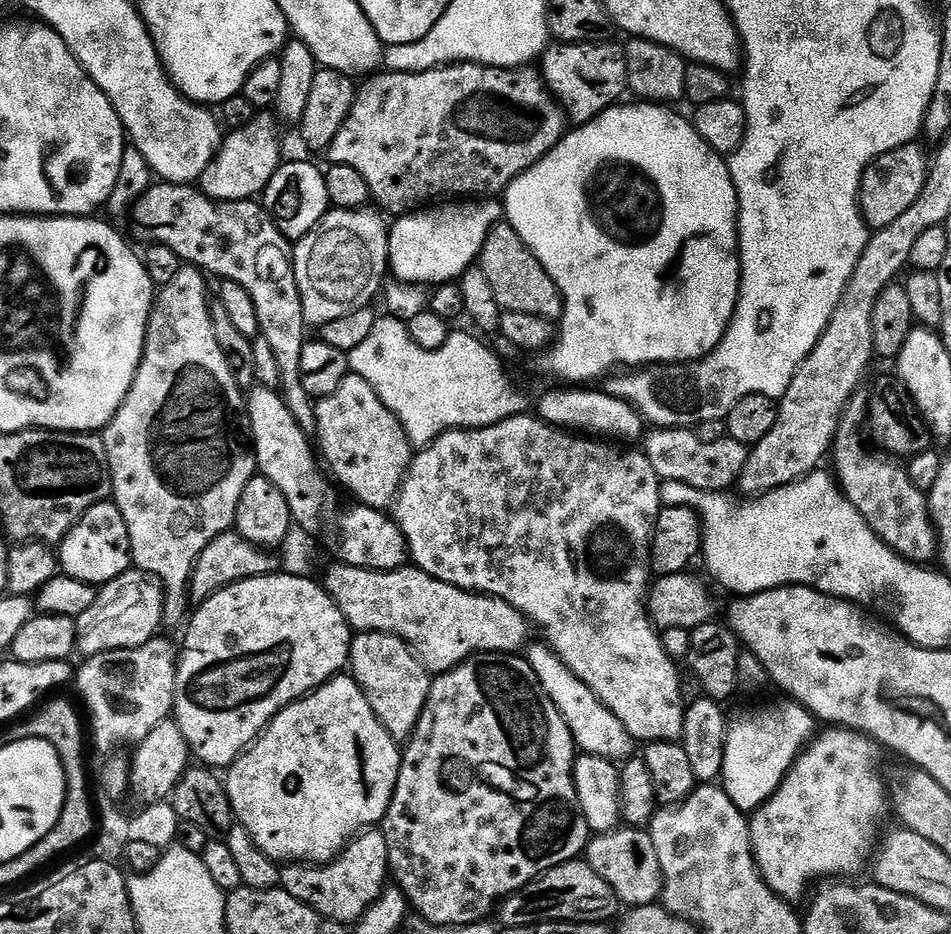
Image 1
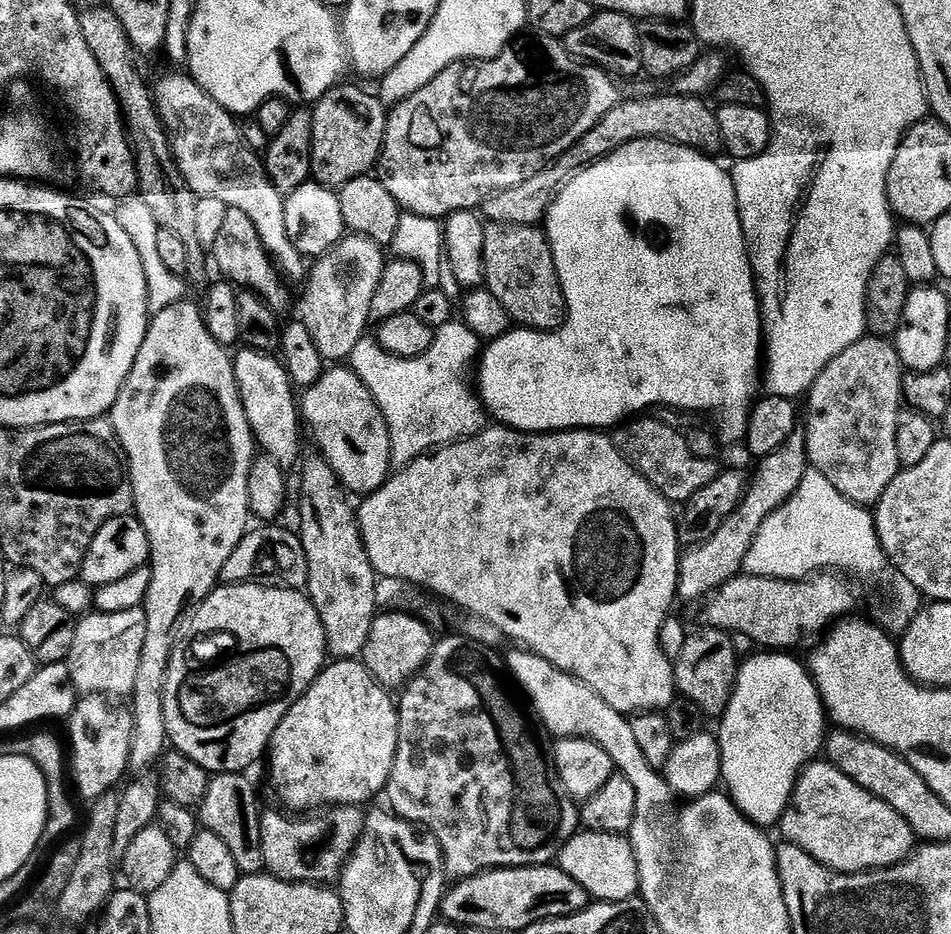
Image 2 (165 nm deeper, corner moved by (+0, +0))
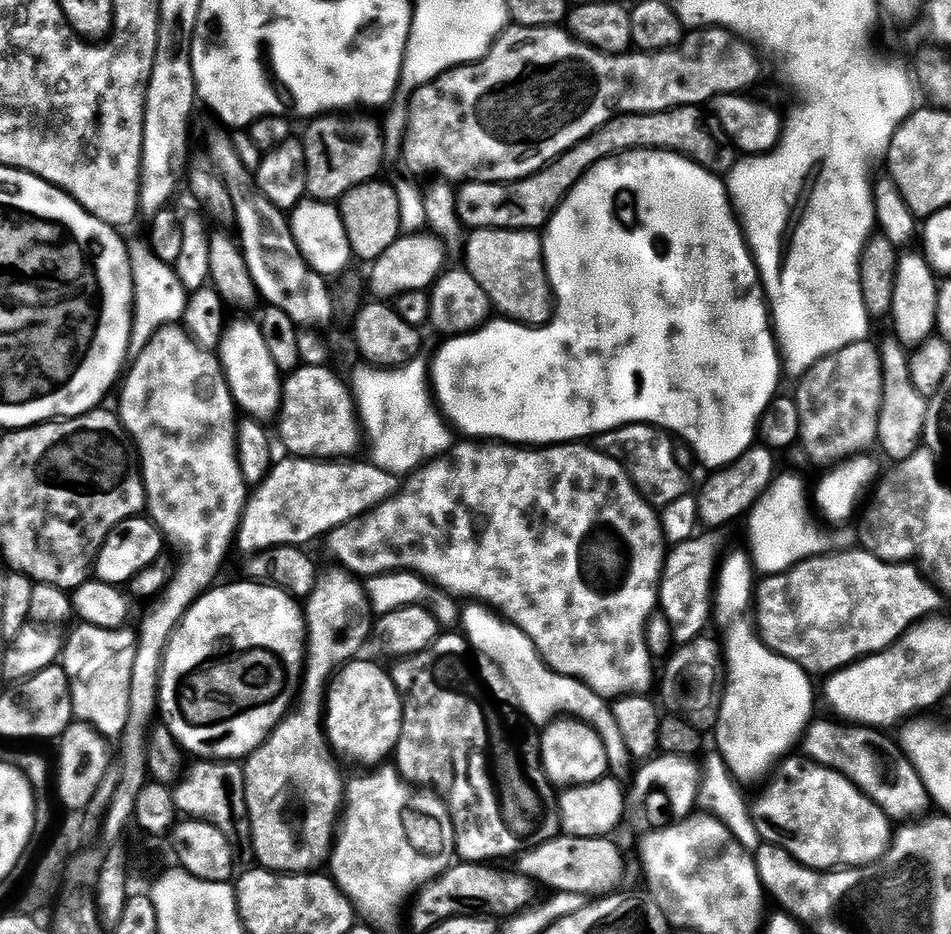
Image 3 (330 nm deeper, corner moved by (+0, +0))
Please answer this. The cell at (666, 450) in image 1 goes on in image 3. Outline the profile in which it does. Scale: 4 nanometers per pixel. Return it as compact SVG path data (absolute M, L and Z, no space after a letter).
M627 424L625 428L601 432L595 437L594 446L602 454L623 464L630 474L632 484L653 508L663 510L678 498L689 495L689 473L682 466L678 466L676 444L663 428L656 428L652 424Z

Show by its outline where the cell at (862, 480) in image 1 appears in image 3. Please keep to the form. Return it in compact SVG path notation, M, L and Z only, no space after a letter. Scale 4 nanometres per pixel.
M871 339L859 340L808 369L799 377L794 399L802 414L802 448L816 464L831 466L850 456L865 453L877 443L878 418L882 410L882 358Z

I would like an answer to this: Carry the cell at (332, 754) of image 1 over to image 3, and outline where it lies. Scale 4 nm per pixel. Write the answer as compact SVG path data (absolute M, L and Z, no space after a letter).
M357 658L350 664L345 664L333 679L328 692L326 705L326 731L328 739L334 745L337 753L345 752L356 760L365 760L365 765L376 766L393 755L396 744L400 741L404 725L404 697L401 696L396 683L392 681L392 673L387 667L379 668L372 660Z

